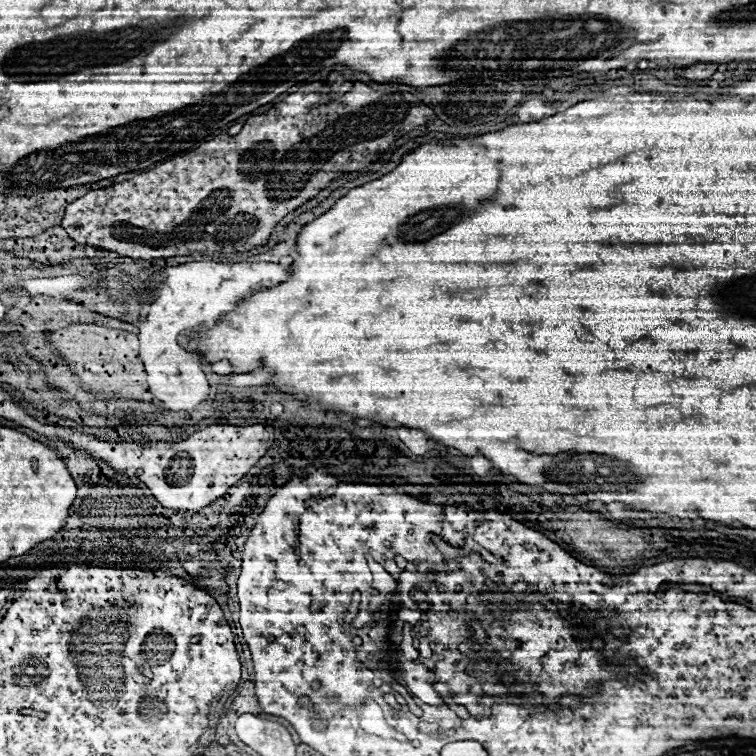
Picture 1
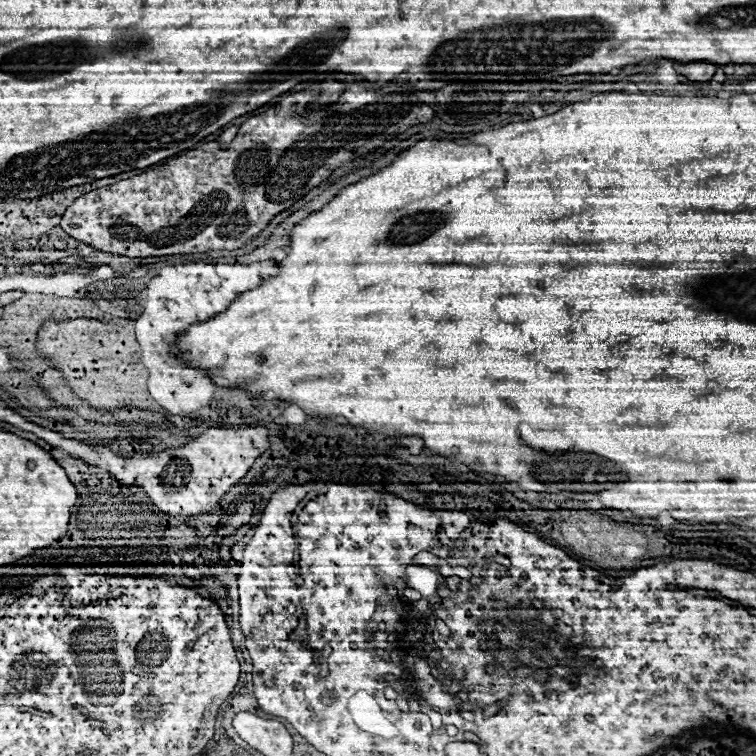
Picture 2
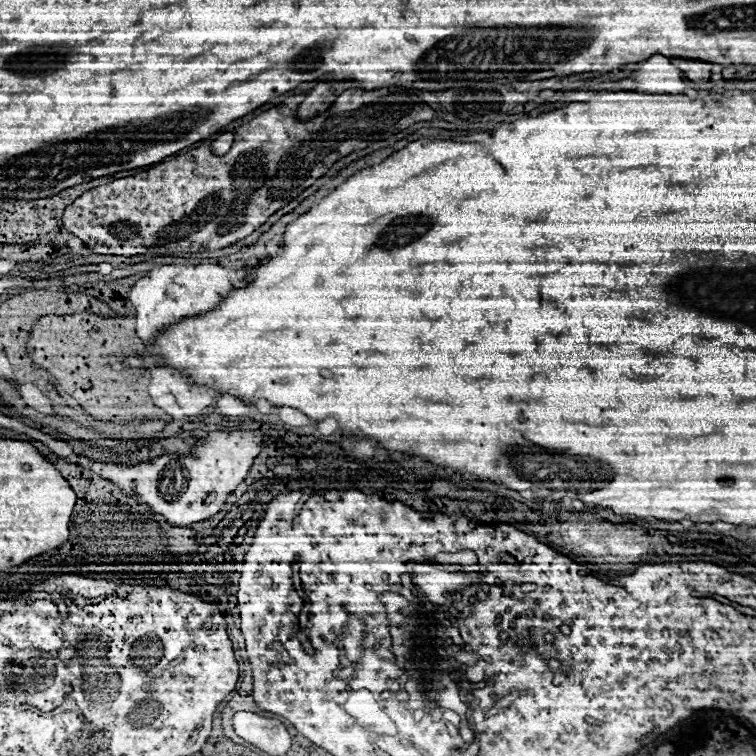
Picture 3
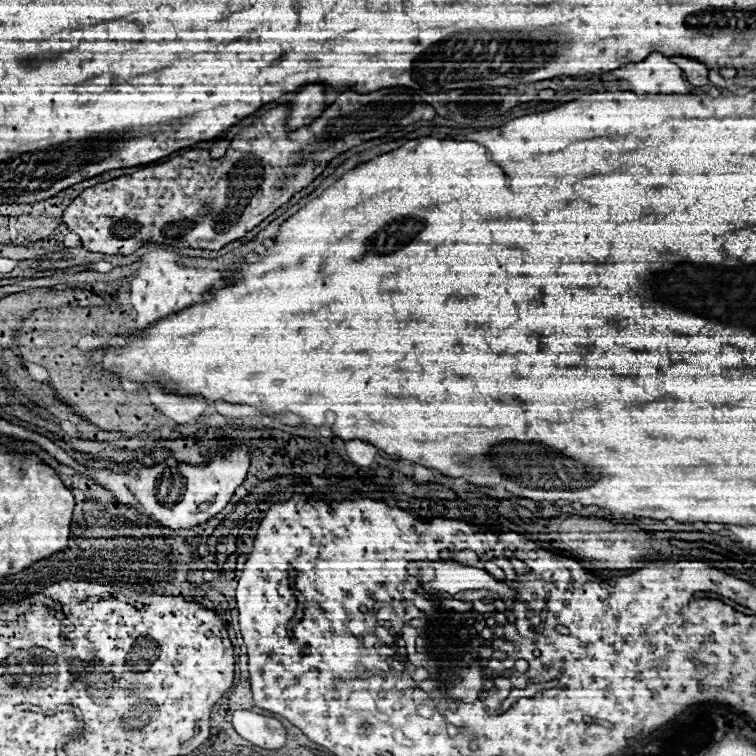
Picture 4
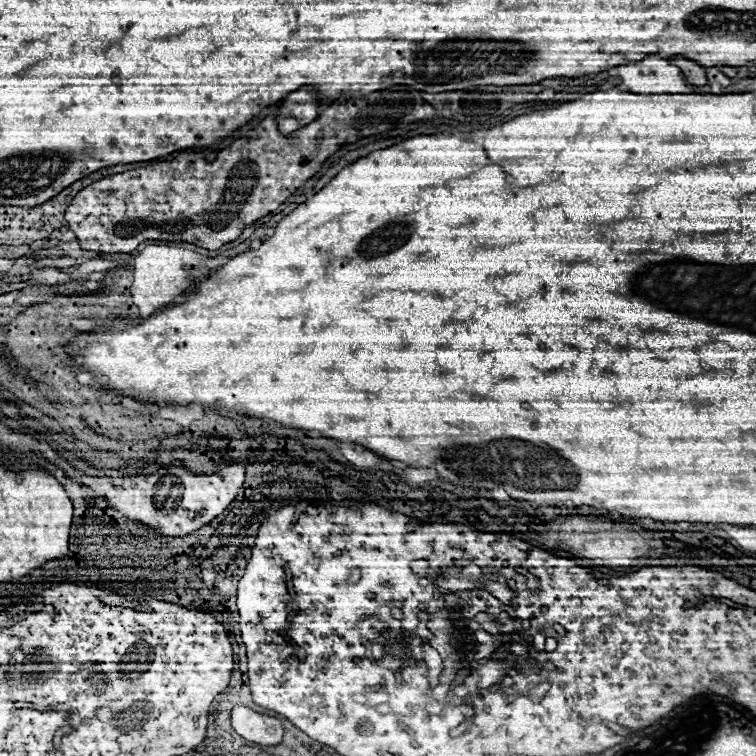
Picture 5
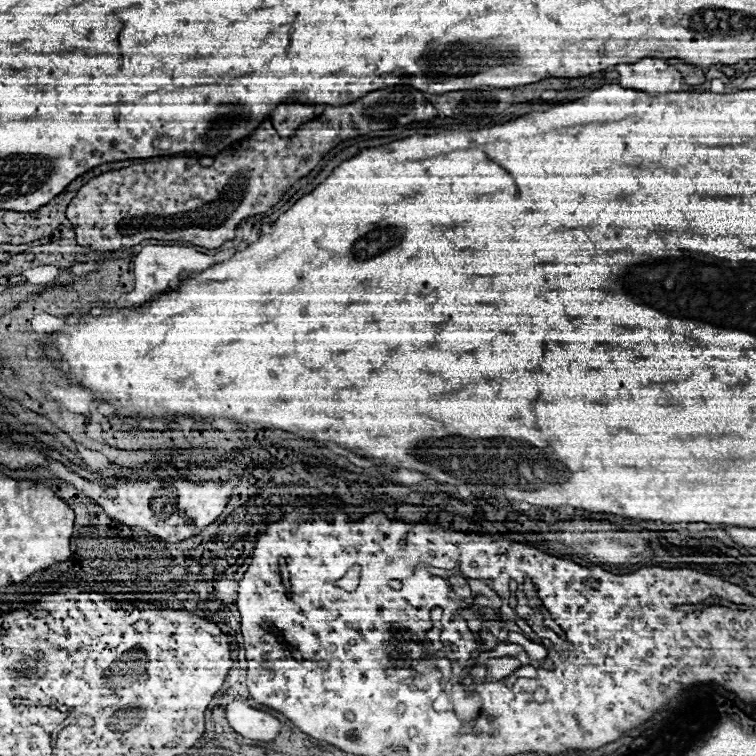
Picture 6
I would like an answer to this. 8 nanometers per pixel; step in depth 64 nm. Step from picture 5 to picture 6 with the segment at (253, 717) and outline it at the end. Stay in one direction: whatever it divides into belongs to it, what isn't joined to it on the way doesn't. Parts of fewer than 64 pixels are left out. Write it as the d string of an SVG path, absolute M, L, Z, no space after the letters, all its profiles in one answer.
M242 700L230 702L226 706L226 720L230 722L230 726L244 738L252 738L252 740L260 740L260 742L270 742L278 736L280 732L280 722L270 716L264 710L256 710L250 708L248 704L244 704Z

